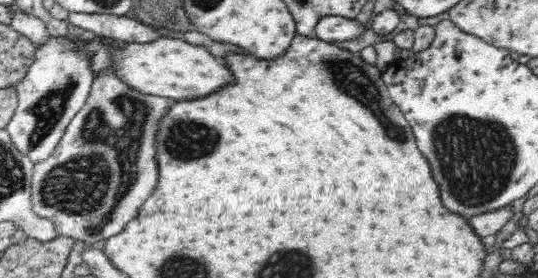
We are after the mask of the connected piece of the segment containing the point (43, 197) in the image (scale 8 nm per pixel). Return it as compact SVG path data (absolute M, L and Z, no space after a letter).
M113 37L98 38L108 52L106 65L98 70L87 100L65 128L53 152L33 163L30 190L34 216L50 220L59 236L87 245L97 245L121 234L159 188L162 171L158 137L166 116L177 103L129 85L117 67L119 54L127 45Z

